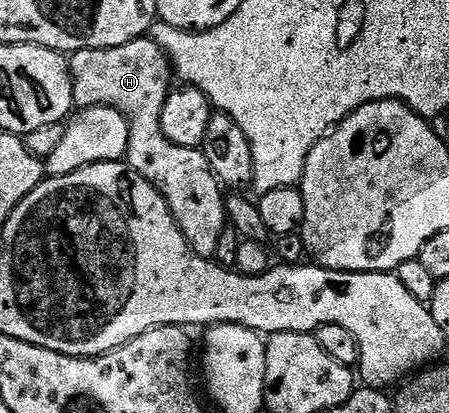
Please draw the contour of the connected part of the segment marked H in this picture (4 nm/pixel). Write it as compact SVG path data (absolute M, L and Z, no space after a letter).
M151 38L132 40L123 46L114 48L84 48L68 57L69 74L73 77L73 103L82 108L114 108L123 113L129 120L129 141L125 151L125 160L134 168L167 202L179 230L193 247L193 252L206 258L216 257L219 246L219 234L227 227L225 218L225 196L222 185L218 184L211 166L201 148L175 146L163 134L161 115L163 102L167 102L171 85L175 80L173 65L169 63L168 54Z

